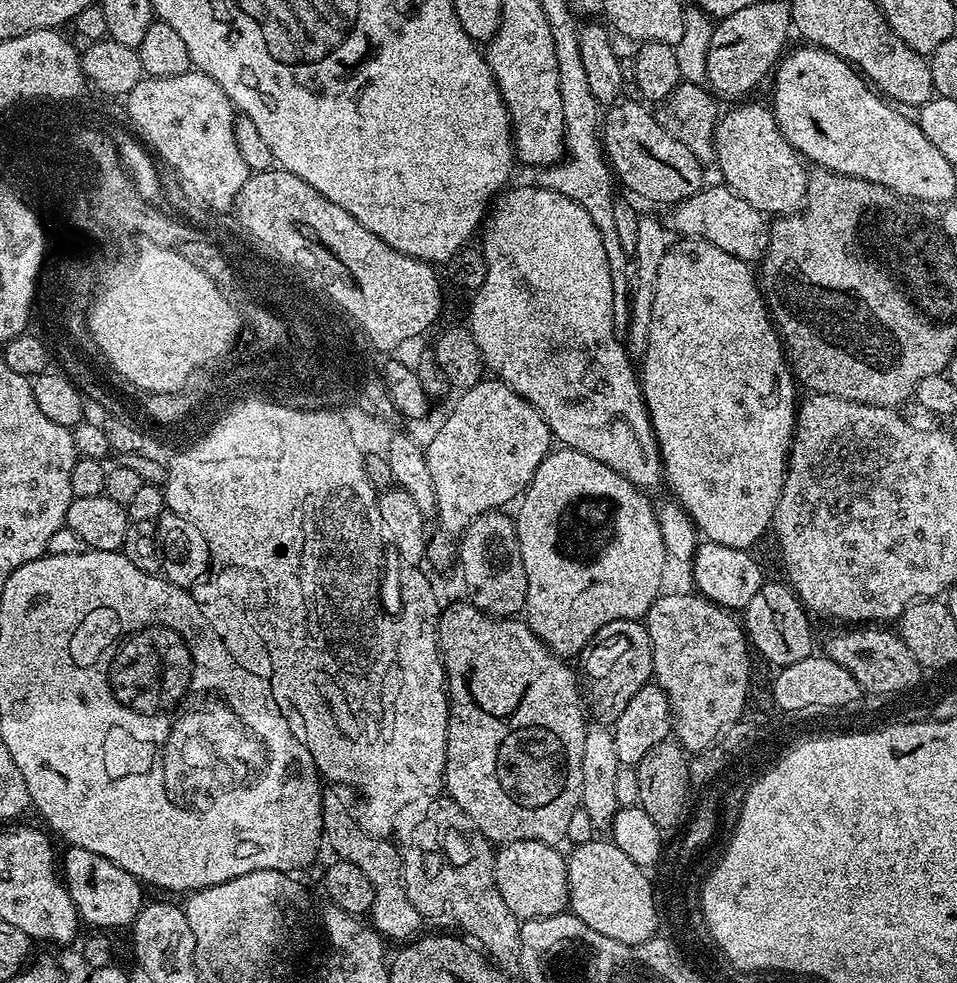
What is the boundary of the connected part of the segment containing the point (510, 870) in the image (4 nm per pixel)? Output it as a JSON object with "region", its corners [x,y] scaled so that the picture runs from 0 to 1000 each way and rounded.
{"region":[[[542,855],[526,860],[518,867],[516,889],[525,918],[533,922],[544,938],[575,934],[594,924],[594,876],[584,862],[561,855]]]}

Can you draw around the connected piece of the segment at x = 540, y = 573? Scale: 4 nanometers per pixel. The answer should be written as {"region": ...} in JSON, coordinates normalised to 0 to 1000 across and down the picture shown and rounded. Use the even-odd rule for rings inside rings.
{"region":[[[585,454],[558,478],[558,486],[542,506],[542,513],[537,528],[552,593],[550,634],[579,666],[605,668],[629,637],[643,631],[676,628],[679,616],[691,605],[692,576],[698,566],[678,502],[664,496],[650,482],[625,470],[625,466]]]}

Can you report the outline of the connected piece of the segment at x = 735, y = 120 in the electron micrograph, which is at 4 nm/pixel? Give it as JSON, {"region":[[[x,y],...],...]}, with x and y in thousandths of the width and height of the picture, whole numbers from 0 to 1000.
{"region":[[[777,106],[774,110],[765,110],[753,117],[748,123],[748,161],[752,167],[752,175],[757,178],[755,186],[765,194],[770,195],[775,202],[784,205],[794,216],[806,218],[828,218],[844,202],[845,172],[822,140],[815,135],[815,129],[807,116],[806,109],[794,106]]]}

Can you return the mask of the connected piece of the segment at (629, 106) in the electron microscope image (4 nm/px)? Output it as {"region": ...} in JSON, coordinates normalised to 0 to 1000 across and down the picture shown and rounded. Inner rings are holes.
{"region":[[[653,101],[634,111],[629,118],[631,158],[642,176],[665,199],[685,208],[705,210],[737,190],[737,168],[732,167],[713,144],[708,144],[690,127],[672,105]],[[653,105],[653,106],[652,106]]]}

